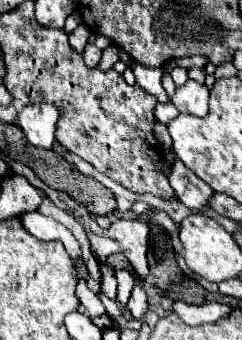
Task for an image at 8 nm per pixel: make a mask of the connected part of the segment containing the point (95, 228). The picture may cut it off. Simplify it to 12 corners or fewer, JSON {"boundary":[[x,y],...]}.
{"boundary":[[42,190],[60,210],[82,222],[100,262],[122,252],[138,278],[150,270],[148,224],[114,222],[108,230],[68,194]]}

